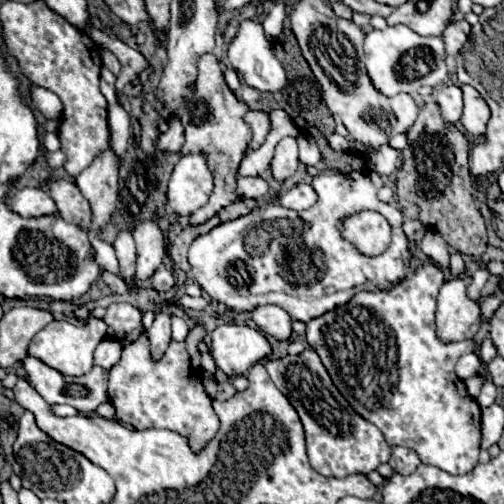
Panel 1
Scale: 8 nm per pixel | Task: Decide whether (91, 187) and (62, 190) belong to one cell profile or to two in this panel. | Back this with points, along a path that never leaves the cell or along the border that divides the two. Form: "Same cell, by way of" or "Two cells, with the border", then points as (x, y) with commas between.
Two cells, with the border (74, 181), (91, 205), (92, 226), (89, 230)

